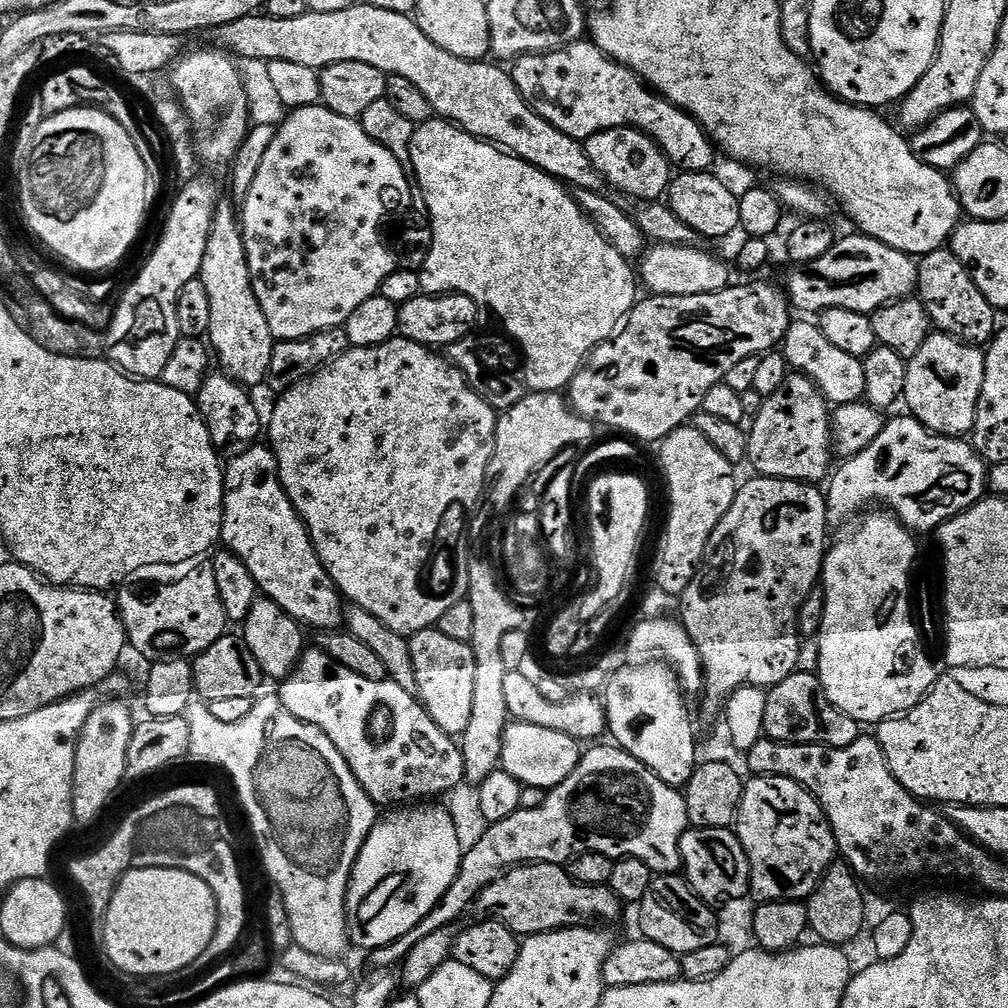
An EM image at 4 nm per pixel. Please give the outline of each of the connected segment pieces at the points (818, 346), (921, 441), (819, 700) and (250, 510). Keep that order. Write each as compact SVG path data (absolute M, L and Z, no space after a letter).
M800 319L788 325L788 332L784 336L782 345L789 369L793 373L807 376L809 380L813 380L817 390L824 395L824 399L828 401L829 405L861 403L864 400L864 387L866 386L863 359L838 350L838 346L834 346L826 339L826 334L822 334L819 323L812 321L811 324L808 321L811 319Z
M903 415L897 420L889 419L885 423L882 434L878 434L878 438L874 438L874 442L870 442L870 446L866 446L862 454L843 461L831 473L826 484L826 499L828 519L833 525L850 519L855 512L863 513L869 506L880 505L887 506L892 515L897 516L909 532L913 534L930 532L932 534L941 524L954 519L960 512L972 508L985 498L990 468L971 443L964 438L937 436L922 427L915 416Z
M794 671L768 692L764 719L764 736L767 739L787 744L821 744L831 748L845 748L860 735L862 725L854 718L842 714L842 710L838 710L838 706L826 698L826 690L822 690L817 673Z
M248 446L237 451L224 469L223 547L234 553L254 574L257 589L301 626L336 630L344 624L345 605L316 553L316 547L296 512L276 470L271 447Z

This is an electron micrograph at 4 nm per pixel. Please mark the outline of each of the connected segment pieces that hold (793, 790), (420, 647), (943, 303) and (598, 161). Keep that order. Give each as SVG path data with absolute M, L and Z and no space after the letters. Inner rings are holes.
M758 776L749 779L740 799L734 831L748 855L751 895L760 904L807 901L838 856L836 838L822 806L790 778Z
M436 627L423 628L409 639L410 654L414 658L415 695L430 718L446 735L459 738L470 723L470 709L474 707L474 670L476 659L471 644L463 644L442 634Z
M947 247L919 257L918 265L915 291L922 306L926 306L926 314L932 320L933 329L964 344L987 345L998 331L998 312L990 306L990 302L986 302L986 297L982 290L978 290L966 265L958 262L958 258Z
M608 128L583 141L583 145L590 162L594 162L594 170L604 176L609 189L617 188L618 191L633 196L633 201L659 201L674 179L674 169L664 151L637 128Z

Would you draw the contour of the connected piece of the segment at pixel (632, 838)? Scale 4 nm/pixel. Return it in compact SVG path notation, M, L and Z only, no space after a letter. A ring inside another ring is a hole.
M592 746L592 748L583 753L577 768L564 782L553 788L545 795L542 806L537 808L520 808L519 811L510 814L504 821L498 821L496 824L488 824L484 829L485 832L477 838L472 844L472 849L469 847L465 851L464 858L460 862L460 869L454 878L454 882L450 886L450 890L446 890L446 894L442 894L440 901L434 906L434 910L430 910L430 914L426 914L426 918L422 918L422 922L418 922L418 926L414 926L414 930L406 930L406 934L402 934L399 943L405 949L418 946L418 942L422 942L422 938L430 938L430 934L434 934L438 930L455 925L455 920L463 914L464 911L473 907L474 901L480 895L480 891L486 886L494 883L496 877L501 875L505 870L511 870L517 866L525 864L559 864L567 865L583 852L597 852L598 854L606 854L613 862L625 858L638 858L642 862L646 862L646 866L650 866L650 870L654 874L676 874L681 871L682 861L680 859L680 840L688 831L690 825L688 823L688 811L686 810L686 802L684 801L683 791L677 790L669 786L666 782L662 782L662 778L658 778L649 770L645 764L638 762L638 758L634 758L628 752L623 752L621 748L609 746L609 748L596 748L600 746Z

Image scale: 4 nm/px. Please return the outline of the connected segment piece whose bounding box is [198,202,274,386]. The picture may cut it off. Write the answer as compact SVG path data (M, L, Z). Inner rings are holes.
M224 202L216 205L198 278L202 286L206 286L206 294L210 294L210 326L206 340L215 359L217 356L224 367L221 368L223 375L245 386L263 385L270 370L274 341L266 314L262 314L262 306L252 289L237 209Z

